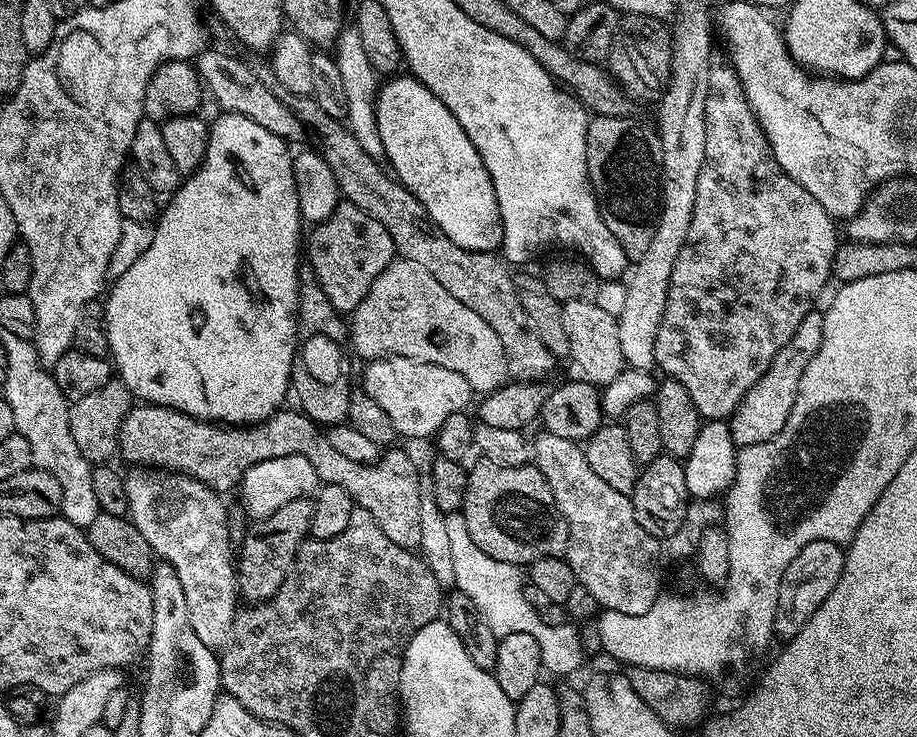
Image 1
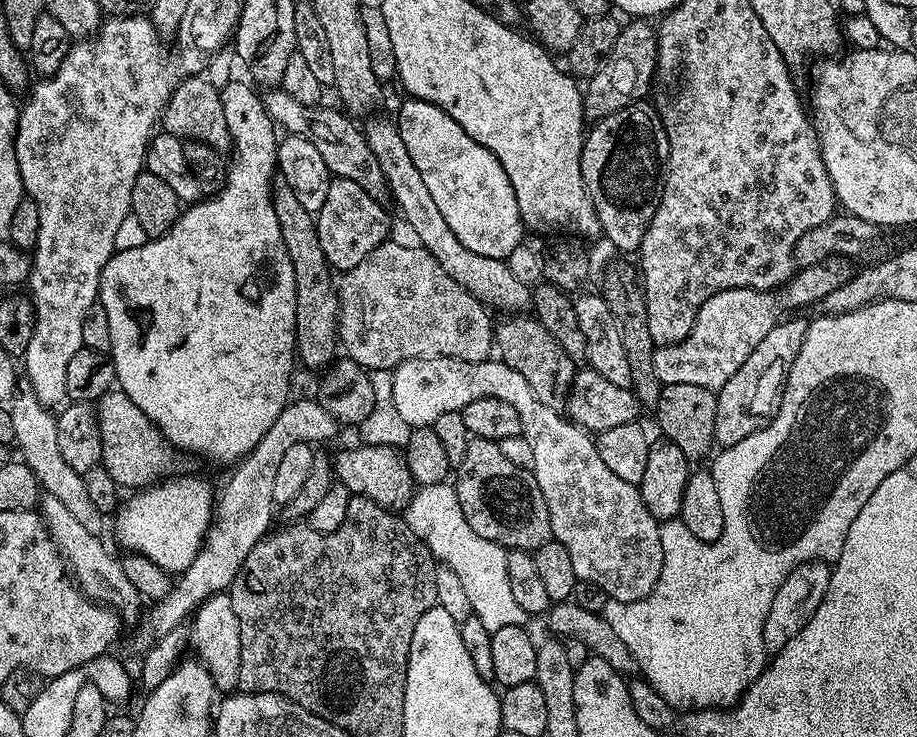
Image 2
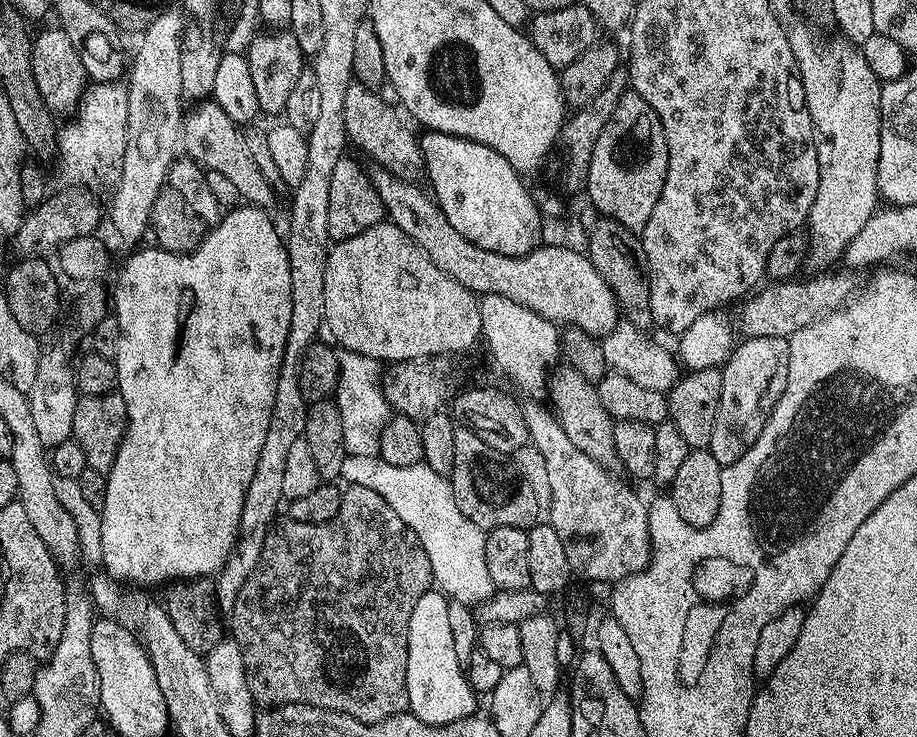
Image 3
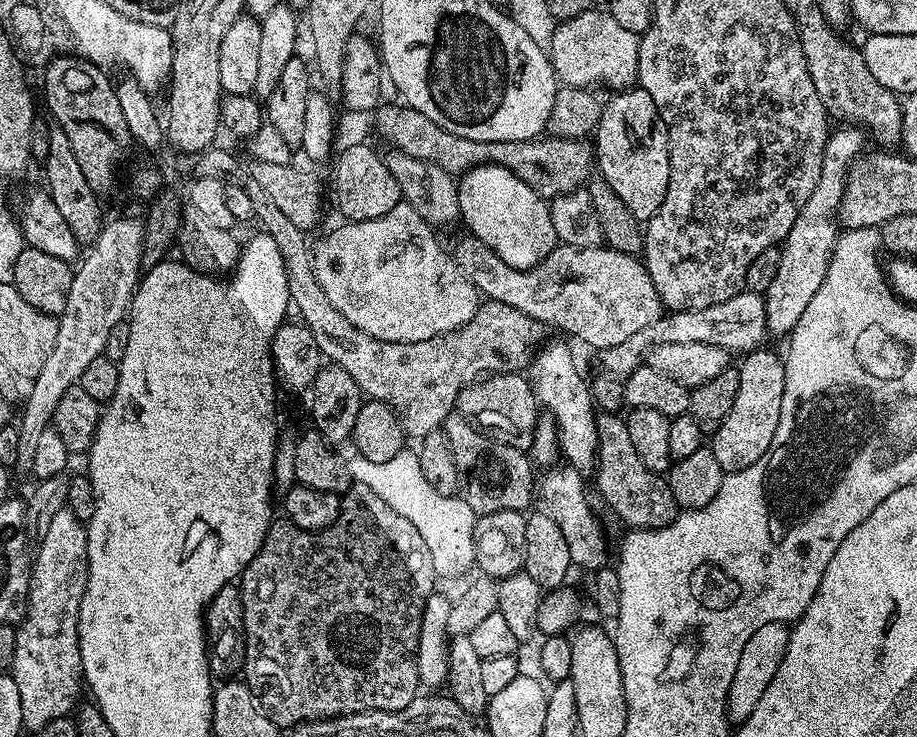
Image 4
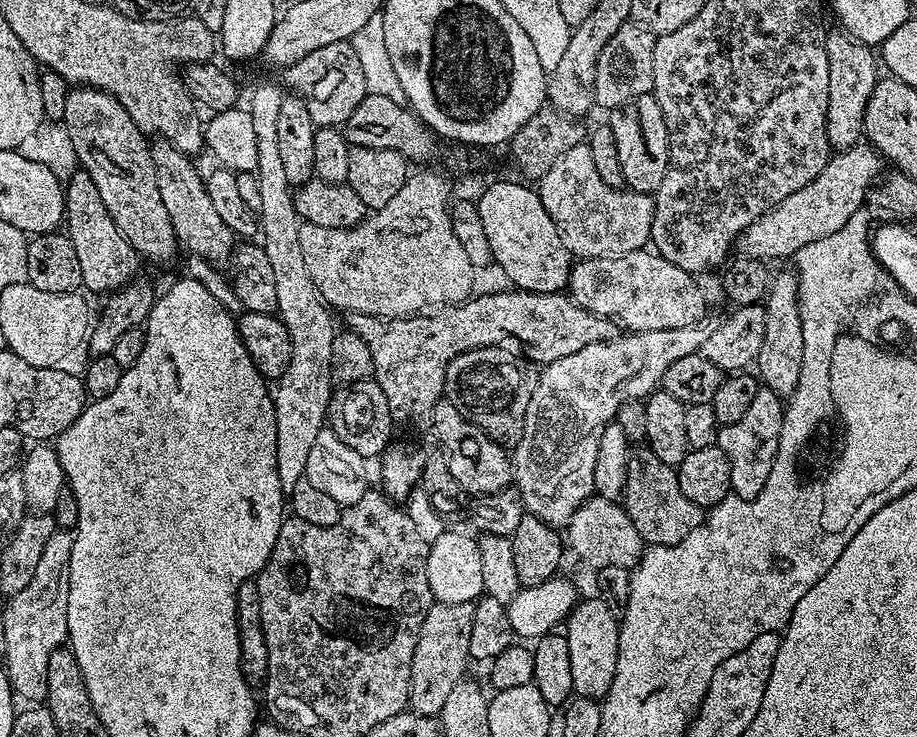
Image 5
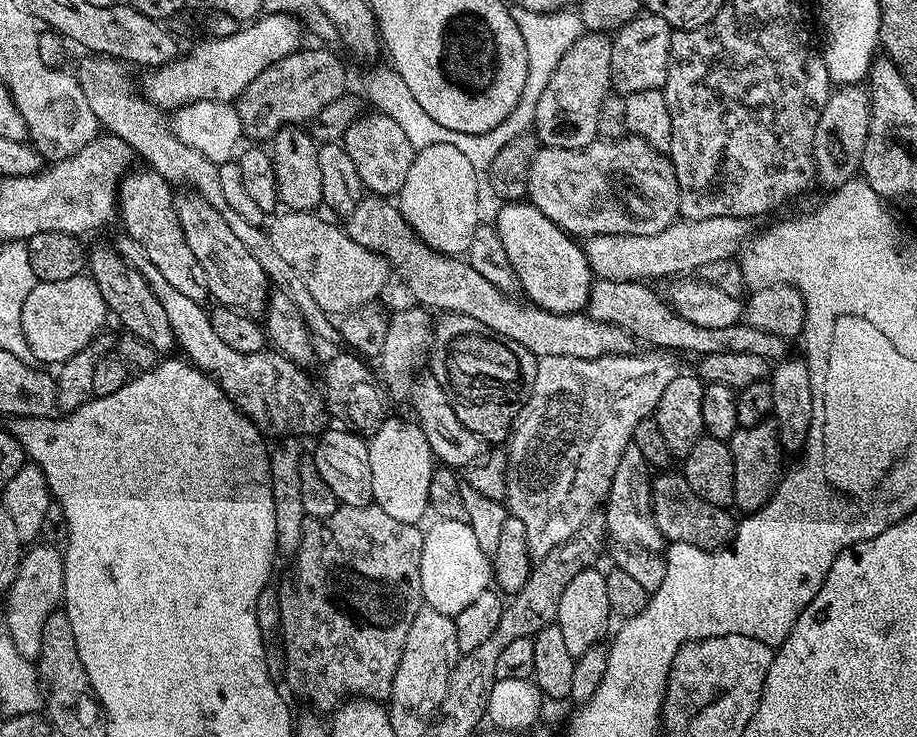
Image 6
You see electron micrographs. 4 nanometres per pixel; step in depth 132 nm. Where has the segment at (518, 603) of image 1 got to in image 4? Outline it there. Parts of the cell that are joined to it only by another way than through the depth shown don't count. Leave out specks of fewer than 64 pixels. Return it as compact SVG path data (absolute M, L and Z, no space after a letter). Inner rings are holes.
M415 450L394 454L394 458L386 462L366 462L366 458L357 455L351 459L347 461L351 479L356 484L374 490L374 494L378 494L378 498L382 498L390 510L398 510L398 514L409 520L418 534L422 534L422 539L430 549L430 558L434 558L437 577L456 576L475 565L474 526L478 513L470 510L470 506L459 495L438 494L438 490L434 490L434 486L430 486L430 482L426 482L422 475L422 466Z

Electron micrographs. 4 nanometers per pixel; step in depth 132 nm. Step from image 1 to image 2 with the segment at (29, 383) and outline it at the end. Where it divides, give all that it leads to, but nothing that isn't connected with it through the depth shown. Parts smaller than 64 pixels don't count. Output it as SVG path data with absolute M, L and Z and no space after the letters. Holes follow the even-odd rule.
M31 390L22 392L10 404L10 411L14 418L15 447L20 448L19 459L32 467L32 473L39 480L41 489L58 497L62 506L66 506L70 510L70 514L74 514L74 518L78 518L78 523L86 526L86 530L90 530L90 534L100 536L103 533L104 520L106 520L105 513L99 512L94 506L94 501L90 499L86 490L83 475L75 472L62 458L58 447L56 416L45 408L42 402L38 402L38 398Z

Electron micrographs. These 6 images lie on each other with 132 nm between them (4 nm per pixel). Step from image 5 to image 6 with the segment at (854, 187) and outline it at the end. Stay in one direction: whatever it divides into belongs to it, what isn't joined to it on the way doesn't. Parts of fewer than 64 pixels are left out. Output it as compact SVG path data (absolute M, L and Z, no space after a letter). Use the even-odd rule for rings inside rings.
M719 216L705 220L680 218L653 236L593 236L583 241L582 247L593 277L601 280L656 282L652 280L660 280L663 276L676 278L681 274L692 274L710 262L733 259L749 239L748 224L749 221L743 216Z

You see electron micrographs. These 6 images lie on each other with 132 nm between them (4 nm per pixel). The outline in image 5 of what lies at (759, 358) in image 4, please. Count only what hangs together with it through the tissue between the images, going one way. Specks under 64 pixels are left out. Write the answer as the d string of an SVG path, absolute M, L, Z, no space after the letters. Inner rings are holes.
M761 386L746 414L738 422L725 424L717 431L715 447L728 455L732 492L744 500L755 500L770 478L770 466L774 466L774 454L778 454L778 438L782 438L785 407L781 396Z

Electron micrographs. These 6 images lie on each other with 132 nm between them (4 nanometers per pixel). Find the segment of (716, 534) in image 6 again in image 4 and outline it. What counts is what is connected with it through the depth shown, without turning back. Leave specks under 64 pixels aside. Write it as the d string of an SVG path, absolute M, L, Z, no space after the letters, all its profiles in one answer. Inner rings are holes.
M600 412L596 418L596 454L594 457L594 473L596 472L596 488L608 508L620 520L633 528L662 528L677 515L676 500L670 494L667 479L663 475L651 472L638 458L638 450L634 450L634 442L630 439L628 421L623 415L611 412Z

